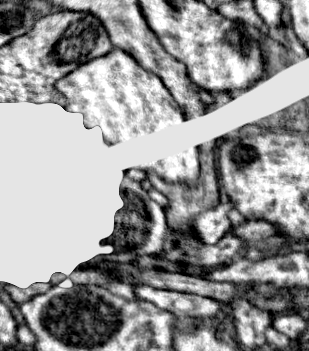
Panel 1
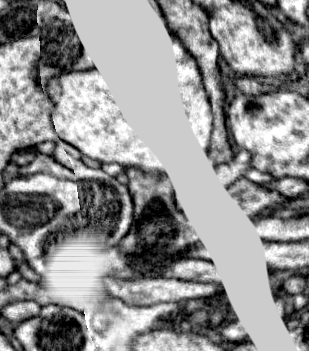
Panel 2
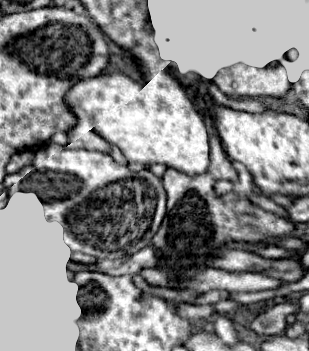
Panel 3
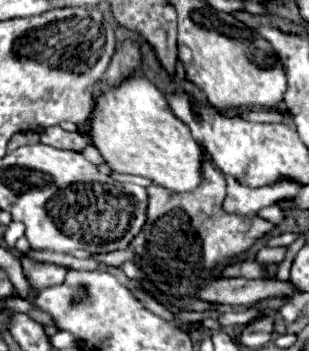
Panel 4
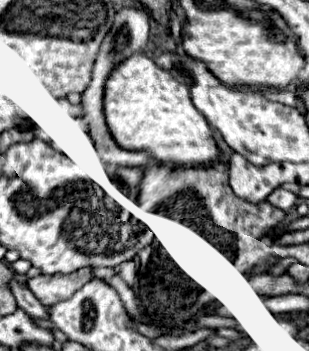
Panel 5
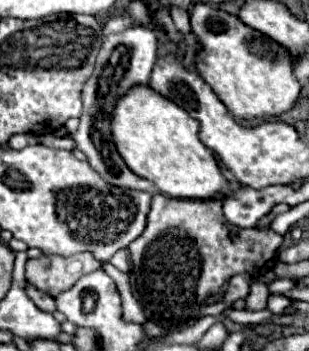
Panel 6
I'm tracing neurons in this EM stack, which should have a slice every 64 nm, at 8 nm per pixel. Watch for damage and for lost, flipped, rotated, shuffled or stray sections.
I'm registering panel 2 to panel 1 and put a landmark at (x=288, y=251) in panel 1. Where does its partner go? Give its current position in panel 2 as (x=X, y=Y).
(x=306, y=208)

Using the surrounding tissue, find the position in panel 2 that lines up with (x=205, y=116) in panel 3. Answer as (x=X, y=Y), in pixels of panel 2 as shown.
(x=213, y=96)

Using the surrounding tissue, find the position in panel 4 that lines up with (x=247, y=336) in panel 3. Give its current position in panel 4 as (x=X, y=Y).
(x=238, y=349)

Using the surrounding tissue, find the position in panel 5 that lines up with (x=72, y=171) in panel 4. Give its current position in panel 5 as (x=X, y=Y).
(x=61, y=172)

